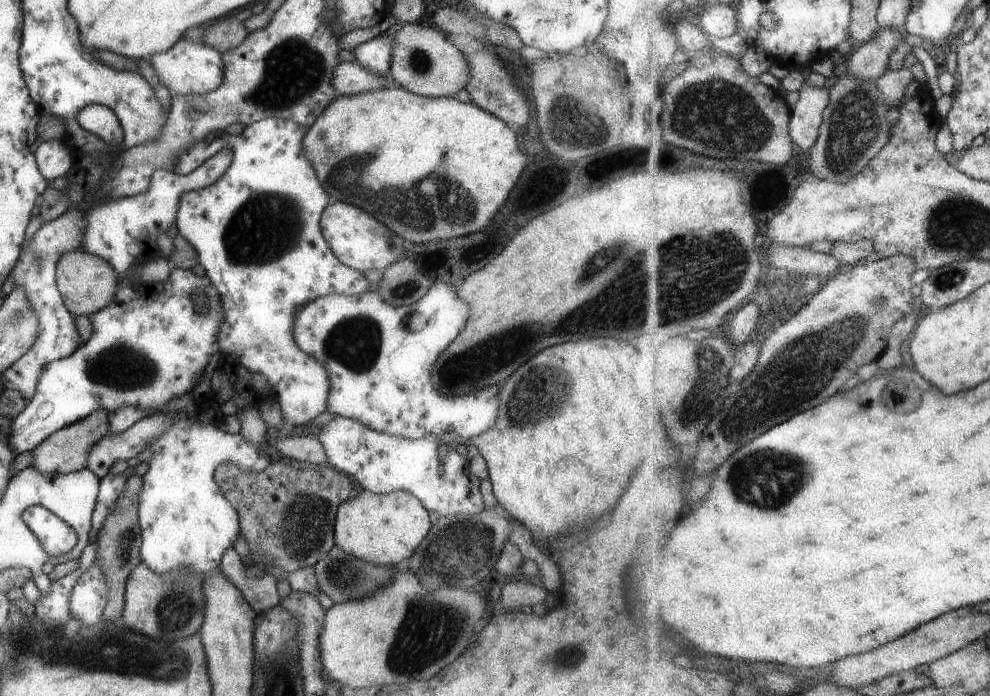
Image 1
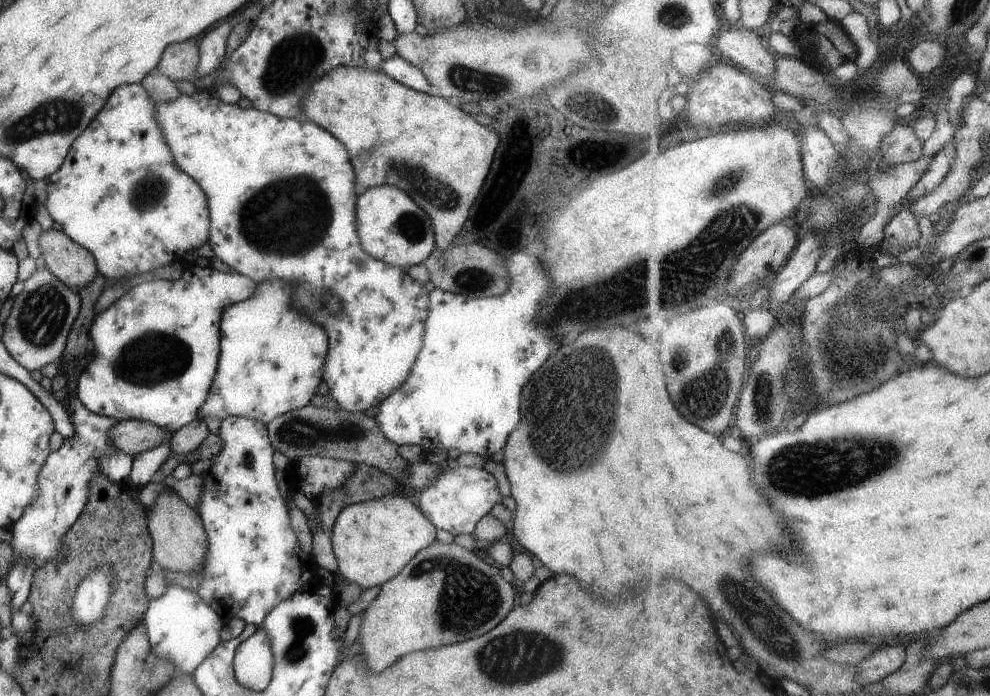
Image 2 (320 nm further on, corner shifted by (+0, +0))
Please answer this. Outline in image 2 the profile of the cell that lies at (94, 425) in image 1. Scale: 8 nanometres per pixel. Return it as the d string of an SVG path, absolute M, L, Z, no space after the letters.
M123 419L110 430L109 436L119 452L133 457L167 443L172 432L137 419Z

